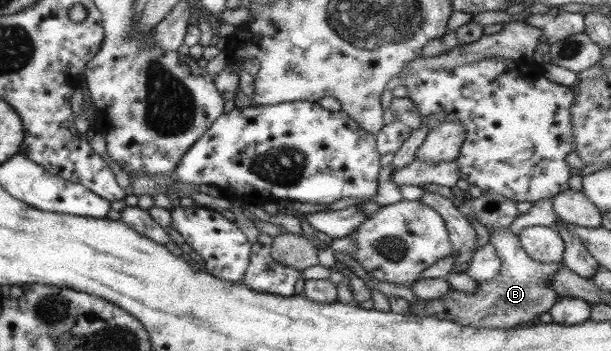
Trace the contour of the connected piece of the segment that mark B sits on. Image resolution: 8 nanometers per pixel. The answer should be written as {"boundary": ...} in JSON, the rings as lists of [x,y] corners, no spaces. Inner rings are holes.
{"boundary":[[[507,228],[488,231],[492,244],[496,251],[496,257],[500,261],[498,276],[490,281],[476,282],[474,293],[450,290],[436,299],[416,303],[409,303],[410,315],[433,316],[440,320],[451,320],[460,326],[472,328],[514,328],[514,325],[524,325],[536,319],[542,313],[547,313],[556,303],[556,293],[552,291],[548,278],[562,268],[562,263],[536,263],[526,256],[519,239],[512,235]]]}

